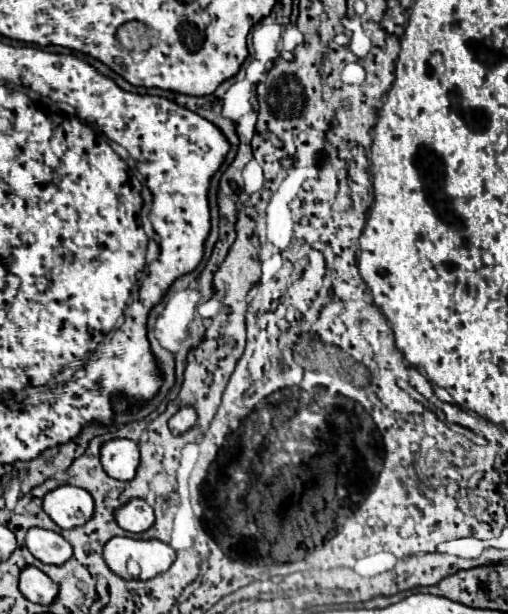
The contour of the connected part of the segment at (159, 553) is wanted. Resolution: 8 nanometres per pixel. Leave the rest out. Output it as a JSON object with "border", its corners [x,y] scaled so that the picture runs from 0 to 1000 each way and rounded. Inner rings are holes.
{"border":[[[228,873],[228,876],[220,876],[205,889],[205,915],[213,919],[213,925],[224,935],[232,935],[244,945],[252,945],[252,941],[264,941],[264,945],[295,945],[295,941],[327,932],[339,922],[343,912],[346,912],[346,899],[331,886],[323,886],[315,879],[264,879],[264,876],[236,876],[236,873]],[[256,915],[268,915],[276,922],[276,928],[272,928],[268,938],[260,938],[252,932],[252,919]]]}

